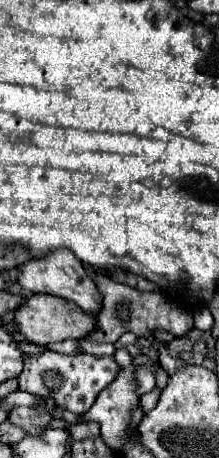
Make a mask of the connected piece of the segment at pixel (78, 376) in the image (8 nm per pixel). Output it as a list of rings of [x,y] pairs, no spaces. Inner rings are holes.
[[[45,350],[41,356],[23,356],[25,368],[19,376],[19,390],[41,396],[43,400],[49,400],[57,404],[63,410],[69,410],[73,414],[85,414],[99,392],[111,384],[117,374],[119,366],[115,364],[113,356],[91,356],[91,354],[59,354]],[[53,378],[59,378],[57,386],[53,388]]]

